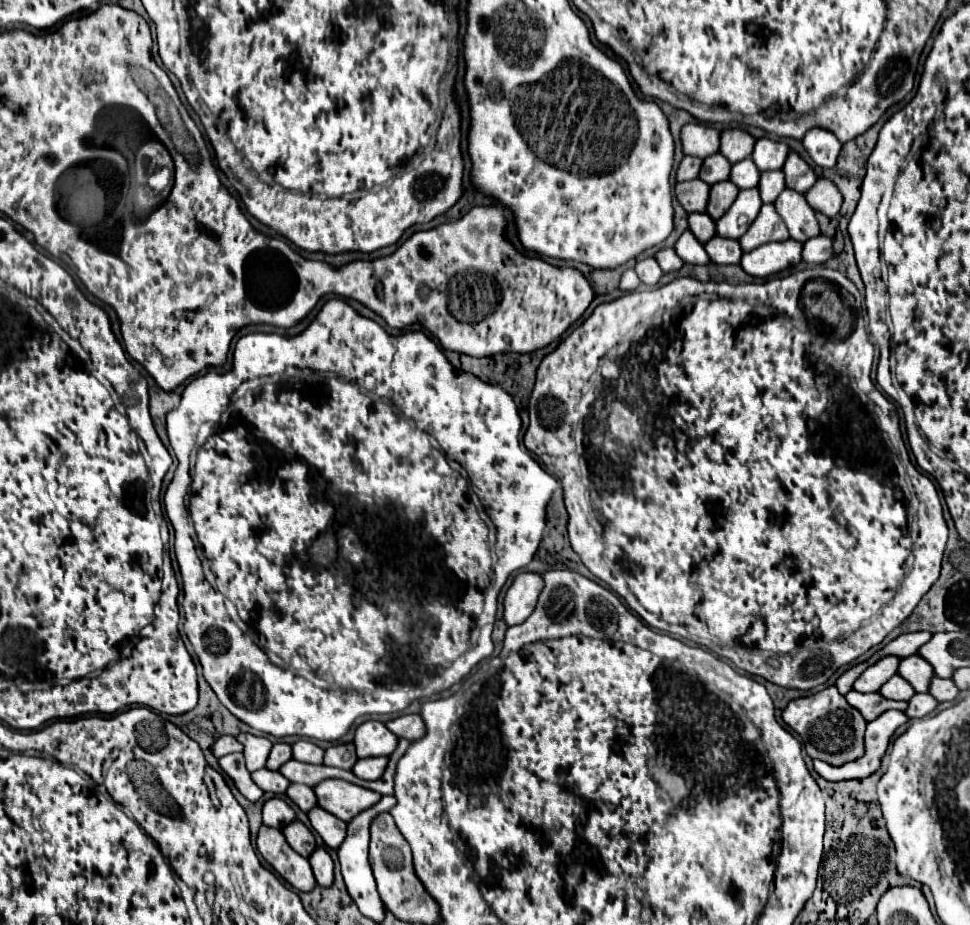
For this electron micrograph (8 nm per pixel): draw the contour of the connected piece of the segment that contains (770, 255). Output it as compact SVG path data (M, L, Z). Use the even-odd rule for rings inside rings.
M785 240L777 244L763 244L741 256L741 268L757 278L773 276L781 270L795 268L801 262L801 248L795 240Z

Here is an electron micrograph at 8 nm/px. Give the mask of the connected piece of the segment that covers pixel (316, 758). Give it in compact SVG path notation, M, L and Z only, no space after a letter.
M297 740L295 744L291 744L291 752L293 752L293 758L299 760L299 762L307 762L307 764L321 764L321 756L323 756L323 750L313 744L313 742L307 742L307 740Z

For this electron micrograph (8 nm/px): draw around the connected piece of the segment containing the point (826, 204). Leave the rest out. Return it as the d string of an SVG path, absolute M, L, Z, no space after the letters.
M819 178L807 192L805 192L807 204L829 218L835 218L841 208L841 194L837 192L837 186L831 180Z

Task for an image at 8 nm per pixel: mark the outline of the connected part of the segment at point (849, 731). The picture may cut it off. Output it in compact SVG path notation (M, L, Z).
M835 686L805 698L791 700L783 710L783 722L803 738L805 750L811 758L819 758L827 764L841 766L845 762L857 760L857 756L863 752L863 734L867 722L855 708L849 708L847 700L837 692Z

